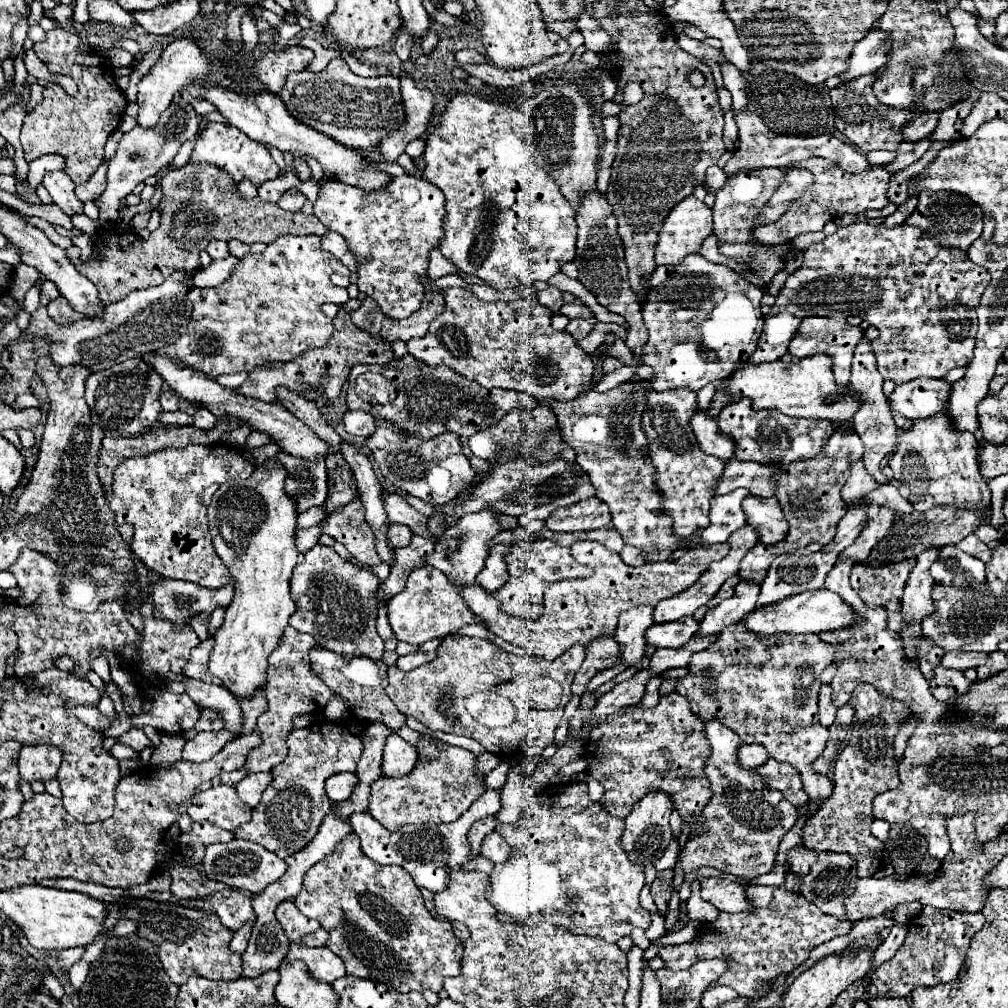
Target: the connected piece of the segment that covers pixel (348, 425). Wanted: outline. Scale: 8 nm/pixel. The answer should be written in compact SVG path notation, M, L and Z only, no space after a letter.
M345 412L343 416L343 424L345 430L353 436L361 436L361 438L371 438L375 434L375 418L367 412Z

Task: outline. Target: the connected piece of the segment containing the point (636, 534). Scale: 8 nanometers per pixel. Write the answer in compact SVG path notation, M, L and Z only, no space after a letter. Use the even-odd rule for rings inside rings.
M623 382L609 392L589 390L587 394L583 394L583 398L577 400L541 403L555 412L563 422L563 430L561 430L563 440L569 446L573 446L573 450L577 452L577 464L583 466L583 470L589 474L591 484L597 490L597 498L609 506L609 512L613 516L613 526L623 536L623 542L641 548L645 552L645 562L663 562L671 558L681 538L673 532L673 518L661 512L663 496L655 486L655 466L649 458L647 436L641 428L641 416L643 410L647 408L647 392L649 392L647 386L639 386L635 382Z

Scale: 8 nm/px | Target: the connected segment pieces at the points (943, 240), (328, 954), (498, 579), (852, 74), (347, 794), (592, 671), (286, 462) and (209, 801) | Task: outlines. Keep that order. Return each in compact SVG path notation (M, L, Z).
M923 190L919 194L919 202L917 202L915 212L911 214L911 218L907 218L905 224L921 228L933 240L937 240L941 246L959 248L959 250L967 252L967 248L971 246L971 242L975 242L981 236L983 214L981 214L981 210L977 206L973 206L973 202L969 198L963 198L961 194L951 194L951 196L939 198L931 190Z
M291 944L285 960L287 962L303 960L307 964L311 976L321 982L327 982L327 984L333 984L337 978L347 976L345 964L329 948L309 948L303 944Z
M495 544L483 572L477 576L479 586L483 586L487 592L495 592L499 590L507 580L509 580L509 572L507 572L507 562L503 560L509 554L511 546L509 544Z
M871 30L863 40L859 40L853 54L847 58L845 72L837 76L839 82L843 84L863 74L875 74L885 62L883 50L887 50L887 46L883 46L883 42L887 42L887 34L879 34L879 30Z
M339 772L339 774L331 776L331 778L327 778L325 792L327 792L331 802L343 802L343 800L351 798L351 794L353 794L357 784L359 784L357 774L353 774L353 772Z
M599 636L595 640L591 640L585 648L585 662L579 670L579 674L575 674L573 686L571 686L571 694L581 696L587 690L589 680L611 666L621 664L621 646L613 636Z
M279 452L273 458L267 458L263 466L273 468L281 464L287 472L285 478L285 492L295 500L297 514L313 508L323 506L327 498L327 468L325 458L319 456L317 460L295 458L287 452Z
M217 786L199 792L189 808L193 822L211 822L223 830L235 832L241 824L251 820L251 808L239 802L233 786Z

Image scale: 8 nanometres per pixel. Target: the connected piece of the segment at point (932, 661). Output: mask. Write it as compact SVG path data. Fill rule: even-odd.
M923 634L915 640L915 644L917 644L919 668L925 674L925 678L931 680L933 678L933 668L941 664L941 658L945 656L945 650L941 646L937 646L929 636L923 636Z

